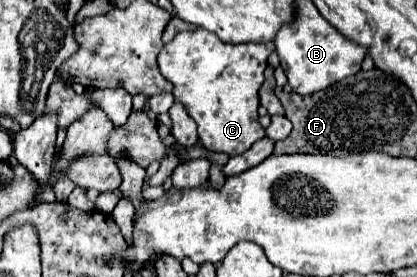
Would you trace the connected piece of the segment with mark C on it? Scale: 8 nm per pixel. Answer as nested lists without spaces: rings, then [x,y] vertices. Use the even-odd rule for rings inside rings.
[[[197,28],[193,32],[179,32],[159,52],[159,72],[173,84],[171,94],[175,102],[183,104],[187,114],[197,122],[199,142],[207,150],[235,156],[243,154],[265,136],[257,114],[257,92],[263,84],[267,58],[273,50],[273,42],[227,44],[215,34]]]

